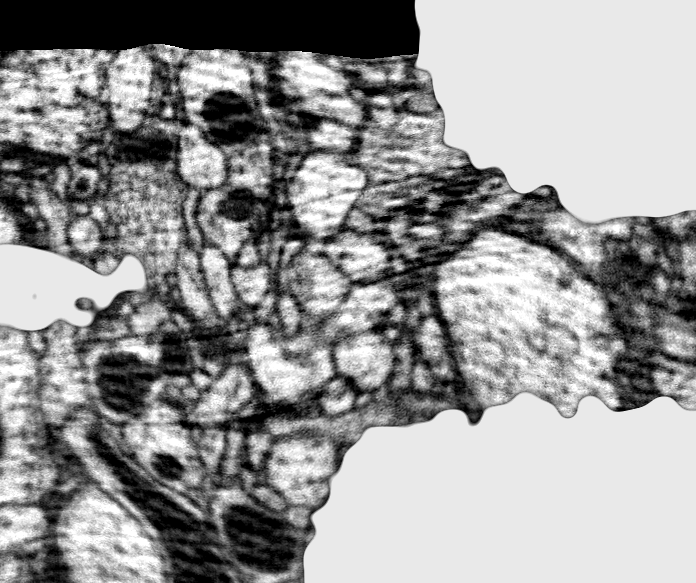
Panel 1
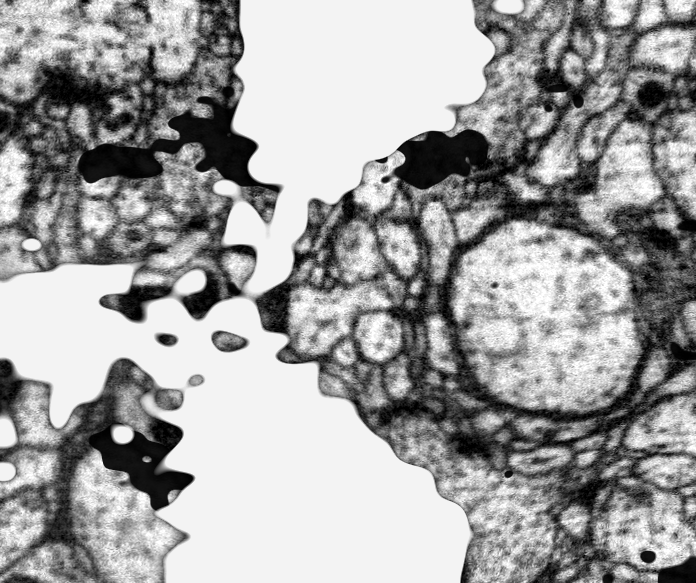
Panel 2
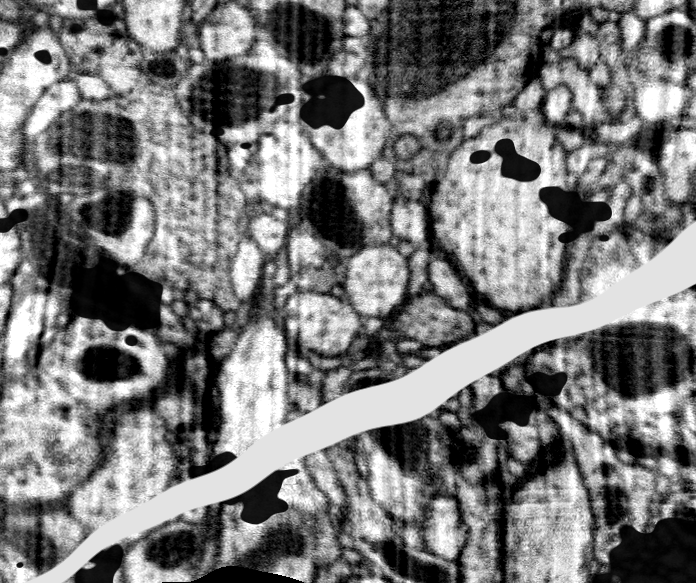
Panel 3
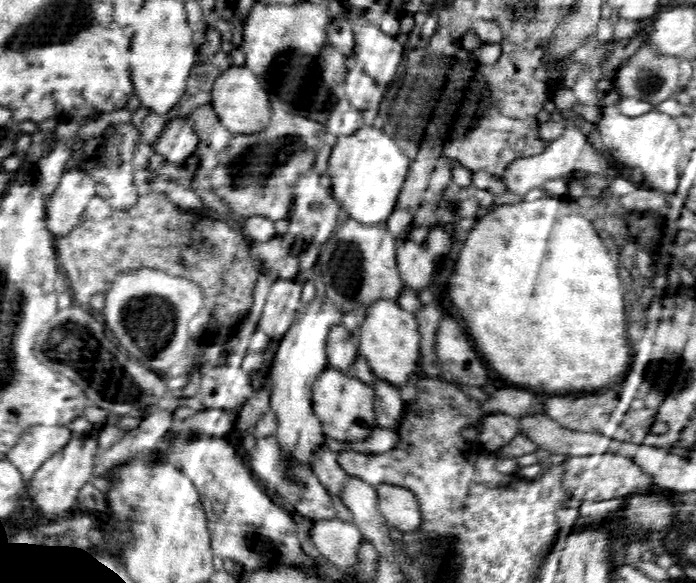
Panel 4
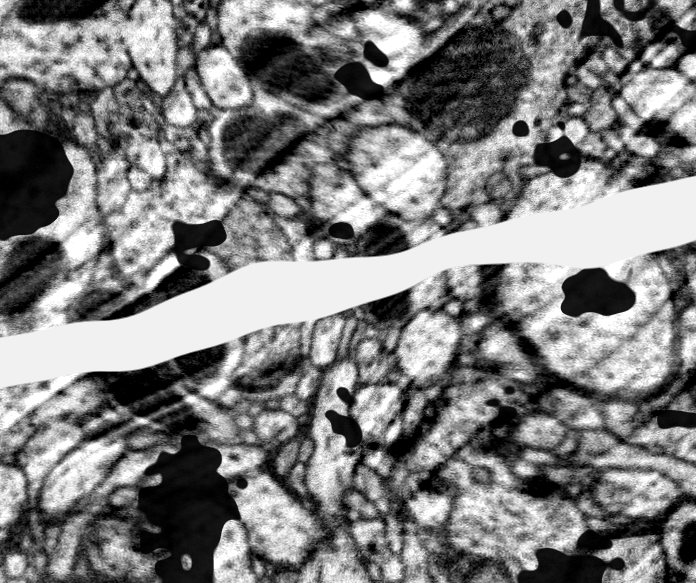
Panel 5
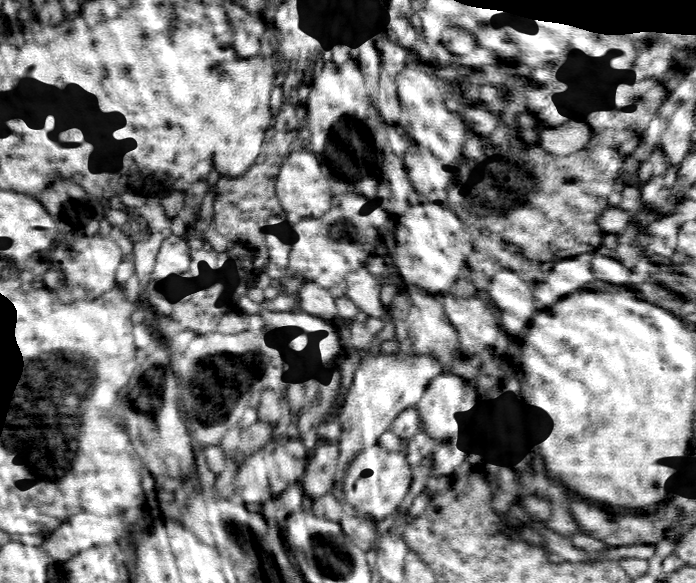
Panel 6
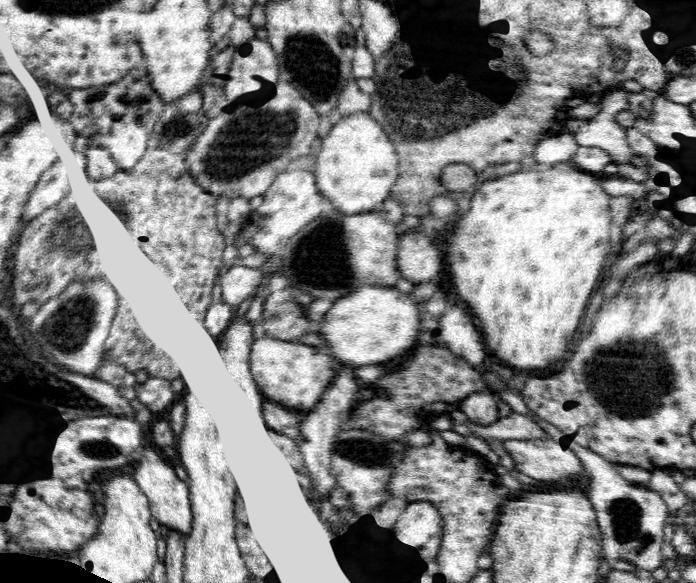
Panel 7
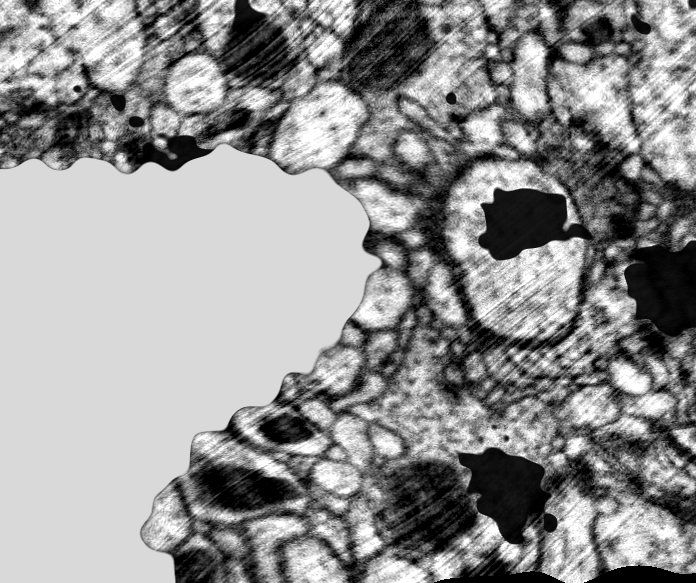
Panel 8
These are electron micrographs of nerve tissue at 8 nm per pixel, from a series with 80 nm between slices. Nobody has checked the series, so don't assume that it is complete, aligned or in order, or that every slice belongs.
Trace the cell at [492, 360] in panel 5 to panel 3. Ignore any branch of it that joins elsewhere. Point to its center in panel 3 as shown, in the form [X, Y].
[446, 283]

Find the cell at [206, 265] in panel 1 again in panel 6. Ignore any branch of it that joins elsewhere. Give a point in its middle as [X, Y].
[314, 301]

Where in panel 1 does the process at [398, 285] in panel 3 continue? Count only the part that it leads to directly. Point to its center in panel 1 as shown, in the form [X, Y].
[369, 358]

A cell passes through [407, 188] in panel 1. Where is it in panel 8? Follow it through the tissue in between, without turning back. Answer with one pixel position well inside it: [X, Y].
[436, 58]

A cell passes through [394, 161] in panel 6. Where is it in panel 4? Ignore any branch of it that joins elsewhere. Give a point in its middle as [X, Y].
[347, 119]

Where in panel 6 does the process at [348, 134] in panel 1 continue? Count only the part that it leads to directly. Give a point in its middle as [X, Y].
[422, 170]

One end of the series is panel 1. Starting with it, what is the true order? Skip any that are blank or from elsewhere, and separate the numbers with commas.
1, 2, 6, 8, 4, 5, 7, 3

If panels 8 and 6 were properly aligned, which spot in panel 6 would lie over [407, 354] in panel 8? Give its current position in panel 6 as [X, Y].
[460, 481]

